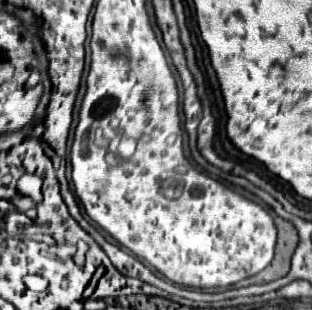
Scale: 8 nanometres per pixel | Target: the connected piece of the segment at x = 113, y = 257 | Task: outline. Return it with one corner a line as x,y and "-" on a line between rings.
108,242
108,249
103,250
117,269
122,263
128,263
128,265
130,265
130,261
132,261
133,256
126,251
123,252
117,245

